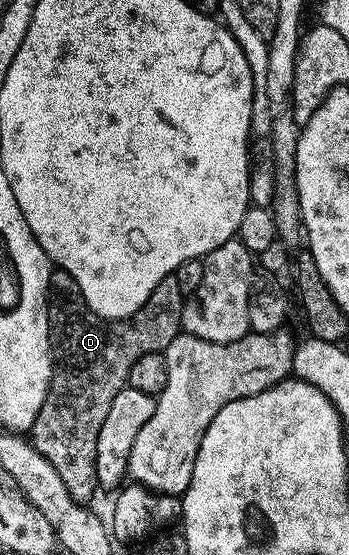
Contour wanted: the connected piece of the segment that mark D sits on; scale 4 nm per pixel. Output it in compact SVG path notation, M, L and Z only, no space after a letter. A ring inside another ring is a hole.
M53 268L48 280L48 336L52 339L52 381L48 384L48 394L32 424L30 440L33 447L51 463L54 471L62 475L62 483L66 483L66 491L70 491L75 501L91 502L91 497L98 493L98 431L102 431L102 423L110 411L114 395L118 395L118 391L127 386L130 367L134 367L134 363L138 363L142 355L163 353L182 332L180 319L185 300L186 295L182 287L178 287L178 279L173 275L162 279L162 283L154 287L150 299L146 299L146 303L142 303L142 307L138 307L134 315L123 317L120 321L108 321L84 302L78 283L65 269ZM52 417L64 417L64 425L52 425Z

